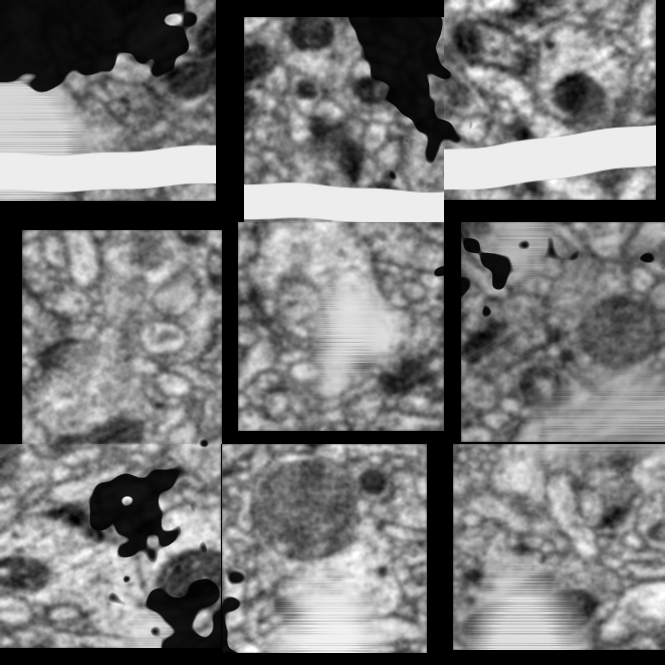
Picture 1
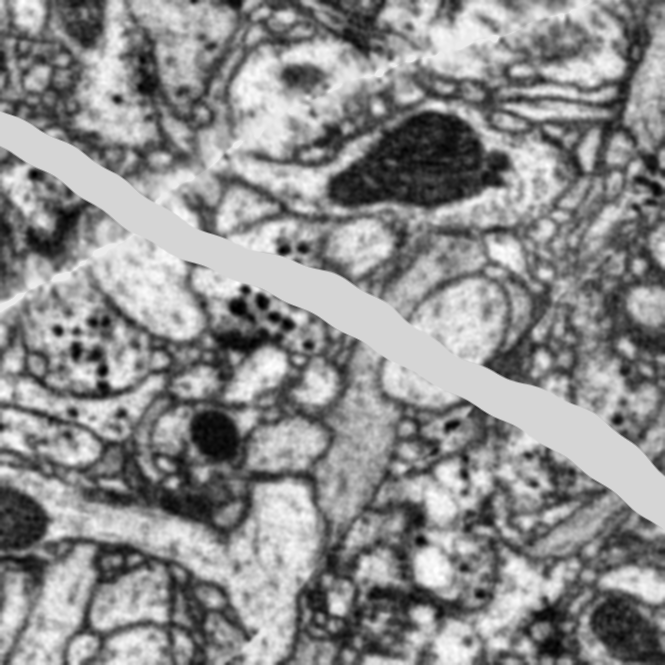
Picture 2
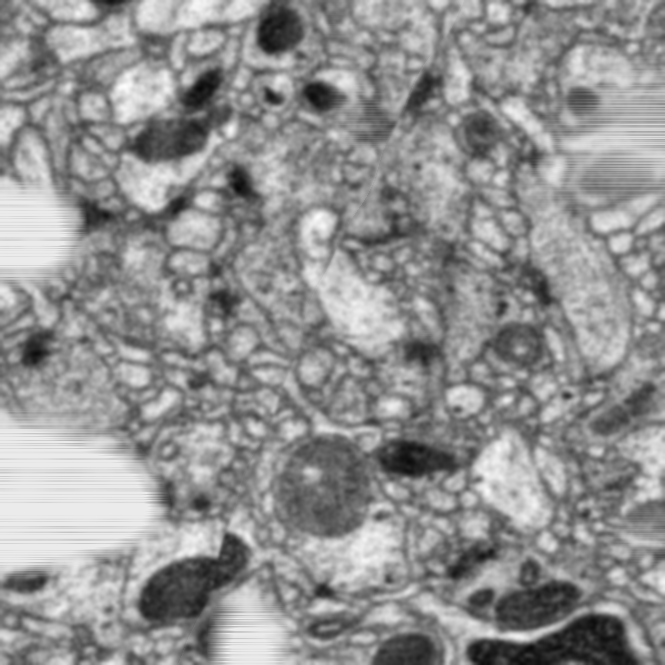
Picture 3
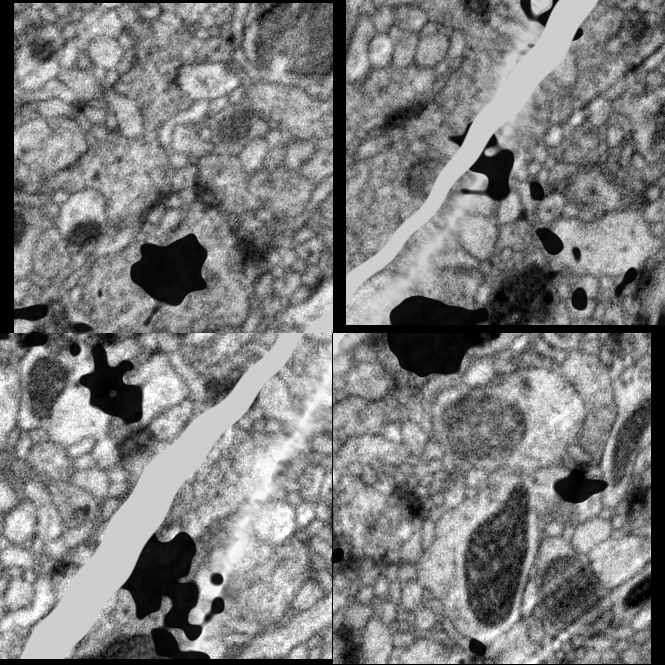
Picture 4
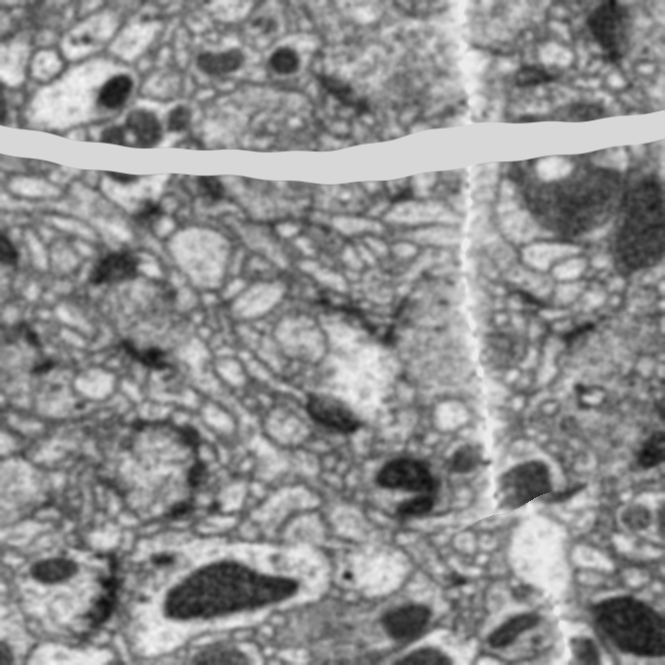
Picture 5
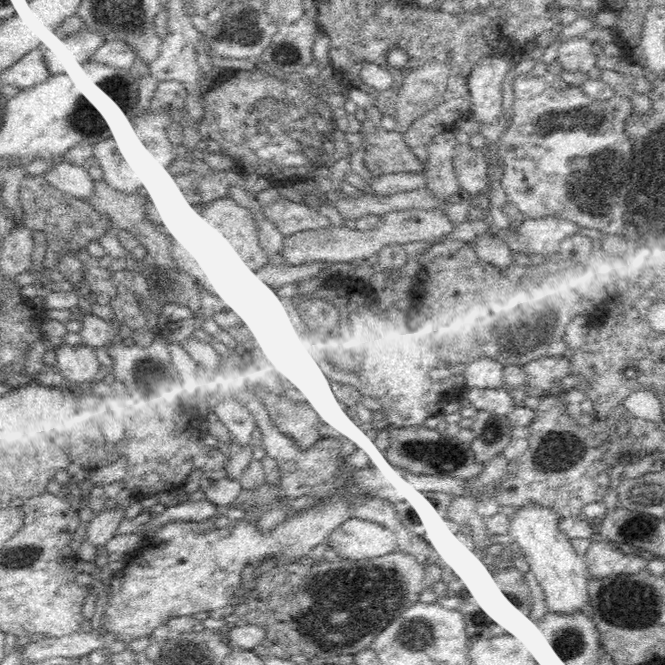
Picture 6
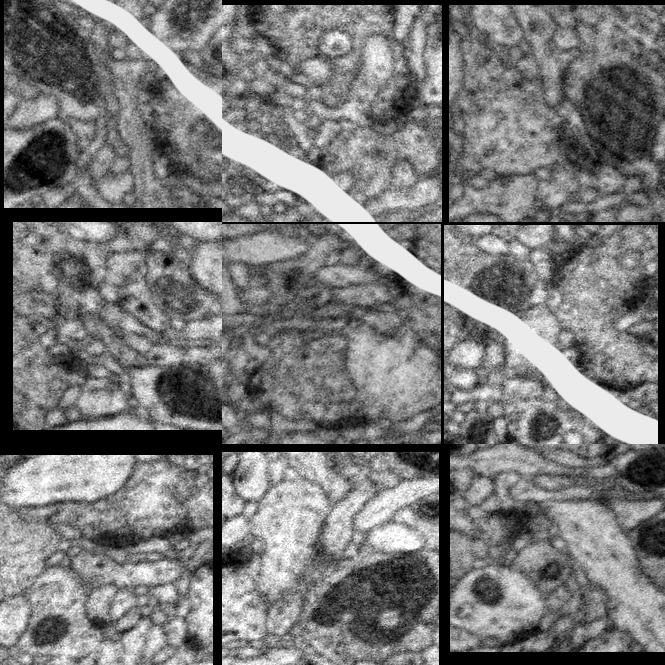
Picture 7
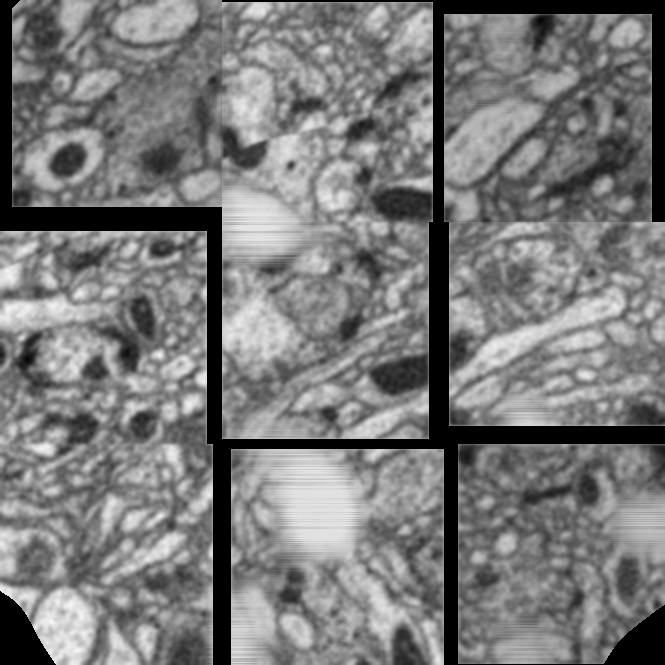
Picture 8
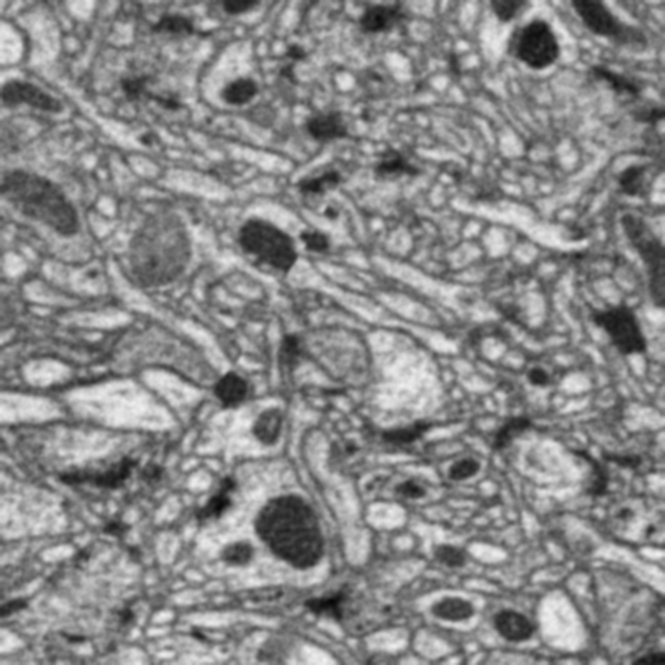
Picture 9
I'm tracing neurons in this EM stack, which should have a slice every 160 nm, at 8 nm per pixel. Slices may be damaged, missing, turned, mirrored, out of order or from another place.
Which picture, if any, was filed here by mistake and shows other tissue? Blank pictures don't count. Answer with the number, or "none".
2

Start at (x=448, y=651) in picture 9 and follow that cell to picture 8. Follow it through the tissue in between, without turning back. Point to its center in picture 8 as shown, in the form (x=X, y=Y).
(x=63, y=113)

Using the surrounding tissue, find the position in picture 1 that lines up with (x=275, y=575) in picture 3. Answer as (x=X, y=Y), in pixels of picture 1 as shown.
(x=254, y=592)

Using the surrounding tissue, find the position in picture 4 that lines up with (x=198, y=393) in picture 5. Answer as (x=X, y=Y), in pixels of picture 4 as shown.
(x=324, y=445)

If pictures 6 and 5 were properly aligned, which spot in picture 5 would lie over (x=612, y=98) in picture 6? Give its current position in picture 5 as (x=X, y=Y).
(x=584, y=94)

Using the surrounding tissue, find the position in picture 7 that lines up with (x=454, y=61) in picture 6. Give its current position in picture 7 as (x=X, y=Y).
(x=396, y=44)

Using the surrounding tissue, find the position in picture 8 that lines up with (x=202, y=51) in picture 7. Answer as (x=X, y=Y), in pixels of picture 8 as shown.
(x=601, y=498)

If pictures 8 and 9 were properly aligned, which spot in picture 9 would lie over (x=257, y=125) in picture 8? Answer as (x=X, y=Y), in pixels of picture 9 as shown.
(x=247, y=517)

